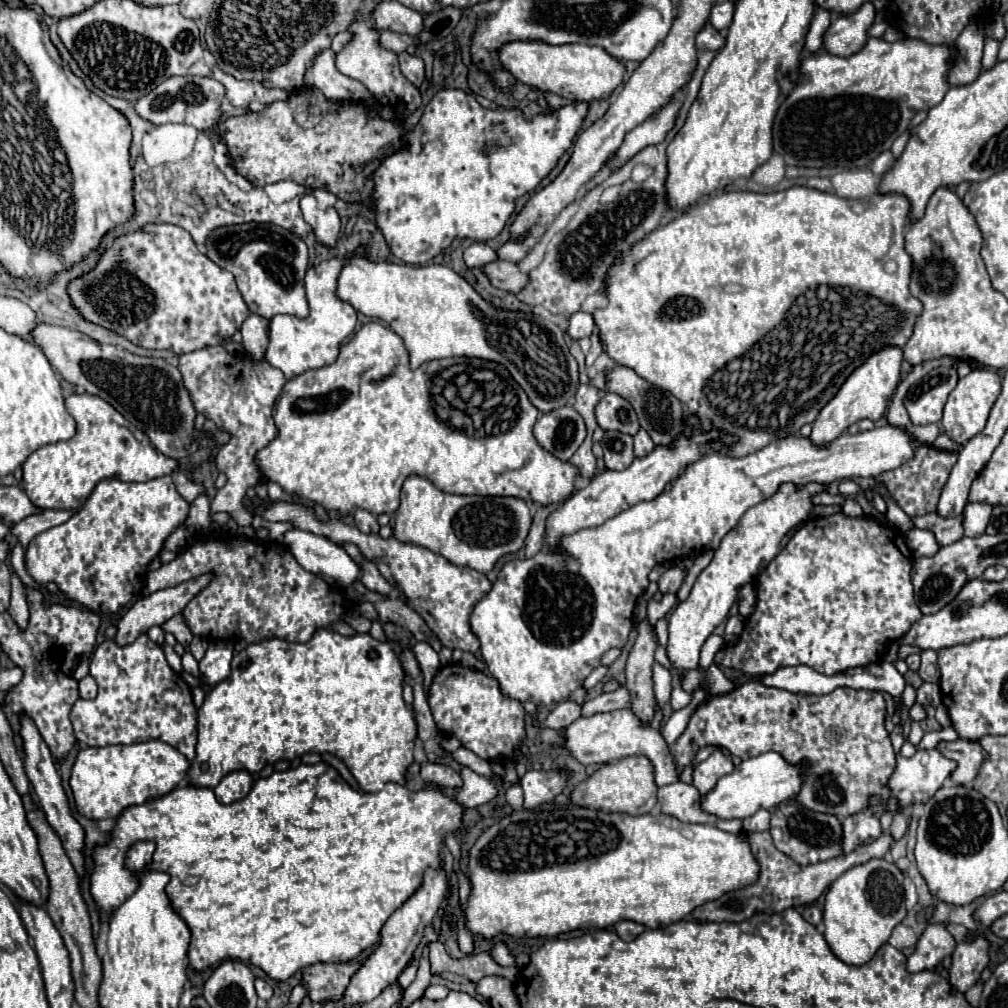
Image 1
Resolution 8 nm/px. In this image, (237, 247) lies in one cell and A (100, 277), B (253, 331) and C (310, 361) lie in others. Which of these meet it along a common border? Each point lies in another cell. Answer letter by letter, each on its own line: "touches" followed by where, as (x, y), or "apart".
A: touches (233, 277)
B: touches (259, 315)
C: touches (305, 297)

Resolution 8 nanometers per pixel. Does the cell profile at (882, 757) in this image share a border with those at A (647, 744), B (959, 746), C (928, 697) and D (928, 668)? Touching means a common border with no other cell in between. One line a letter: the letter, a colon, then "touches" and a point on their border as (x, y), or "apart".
A: touches (672, 760)
B: apart
C: apart
D: apart

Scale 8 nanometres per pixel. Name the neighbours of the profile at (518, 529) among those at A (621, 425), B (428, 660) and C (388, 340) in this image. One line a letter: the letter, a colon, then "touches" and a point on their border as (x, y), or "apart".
A: apart
B: apart
C: touches (451, 493)

